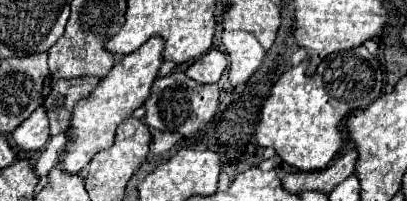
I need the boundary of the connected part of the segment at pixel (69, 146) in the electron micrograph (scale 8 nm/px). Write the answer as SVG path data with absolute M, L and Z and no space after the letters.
M148 39L140 49L130 55L124 55L106 77L100 79L98 87L82 99L82 103L74 105L74 113L70 117L68 127L68 143L60 151L60 169L66 173L80 173L88 161L102 149L108 149L114 143L114 133L118 123L128 119L134 109L142 107L150 95L150 87L156 79L156 73L162 65L162 39Z

